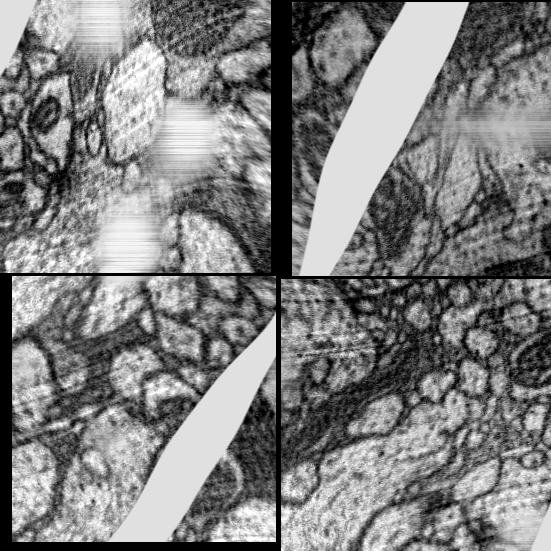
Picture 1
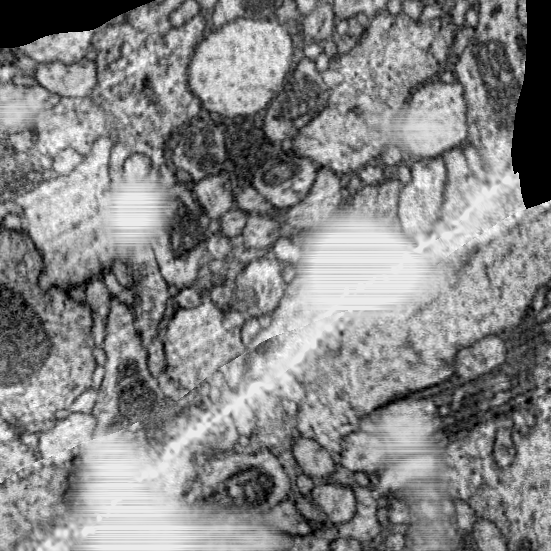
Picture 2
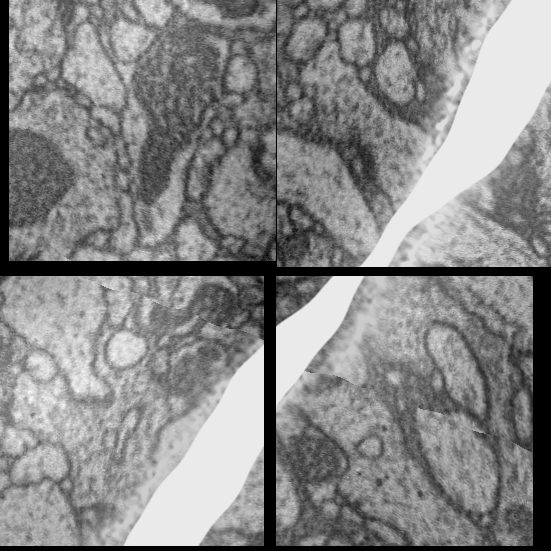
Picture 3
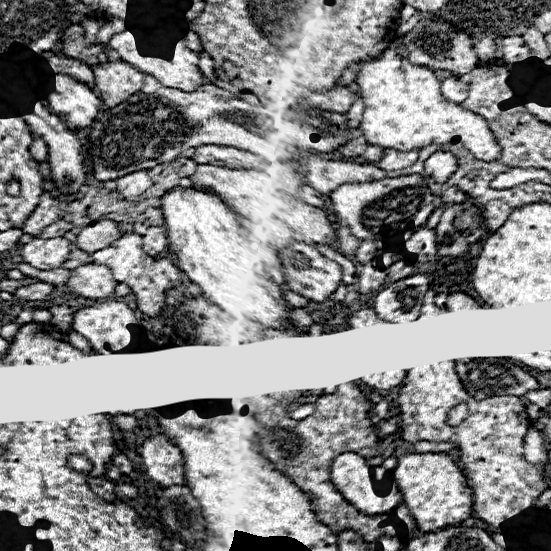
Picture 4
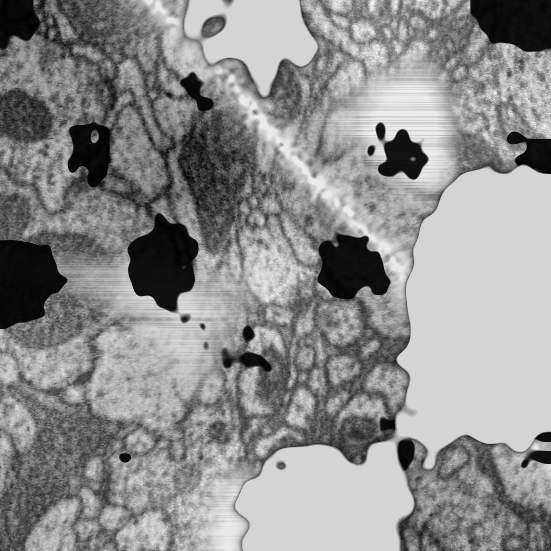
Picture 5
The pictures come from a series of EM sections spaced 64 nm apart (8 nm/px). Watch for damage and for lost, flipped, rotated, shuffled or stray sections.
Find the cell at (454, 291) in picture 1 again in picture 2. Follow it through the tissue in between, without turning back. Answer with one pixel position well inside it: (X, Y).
(343, 549)

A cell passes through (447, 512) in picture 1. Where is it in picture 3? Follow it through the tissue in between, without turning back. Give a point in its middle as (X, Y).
(302, 223)

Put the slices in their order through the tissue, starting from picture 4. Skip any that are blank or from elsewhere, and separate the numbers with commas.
4, 3, 2, 5, 1

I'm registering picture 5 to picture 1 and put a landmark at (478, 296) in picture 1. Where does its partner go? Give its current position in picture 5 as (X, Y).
(347, 28)

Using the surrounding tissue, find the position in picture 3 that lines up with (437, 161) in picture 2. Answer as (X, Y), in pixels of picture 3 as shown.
(476, 407)

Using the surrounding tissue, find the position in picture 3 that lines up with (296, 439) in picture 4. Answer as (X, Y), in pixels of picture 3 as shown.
(414, 290)

